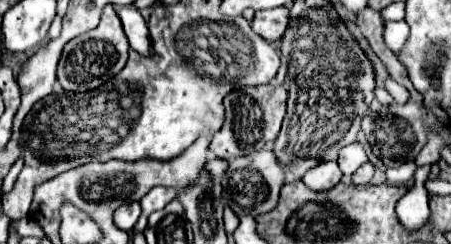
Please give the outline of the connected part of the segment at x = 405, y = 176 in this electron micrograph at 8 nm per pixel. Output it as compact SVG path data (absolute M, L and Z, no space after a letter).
M410 161L410 163L404 163L404 165L396 167L396 169L388 169L386 171L386 177L388 177L388 183L390 185L406 187L406 185L412 183L414 171L416 171L416 165L414 165L414 161Z

